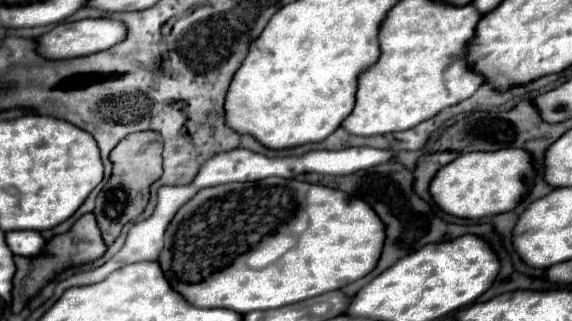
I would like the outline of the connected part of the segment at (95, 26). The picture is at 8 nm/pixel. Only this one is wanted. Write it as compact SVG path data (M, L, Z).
M99 17L99 19L83 19L75 23L61 23L53 27L49 33L39 37L37 41L37 51L47 57L47 59L67 59L67 57L81 57L89 53L99 53L105 51L113 45L117 45L121 39L125 39L127 27L121 21Z

